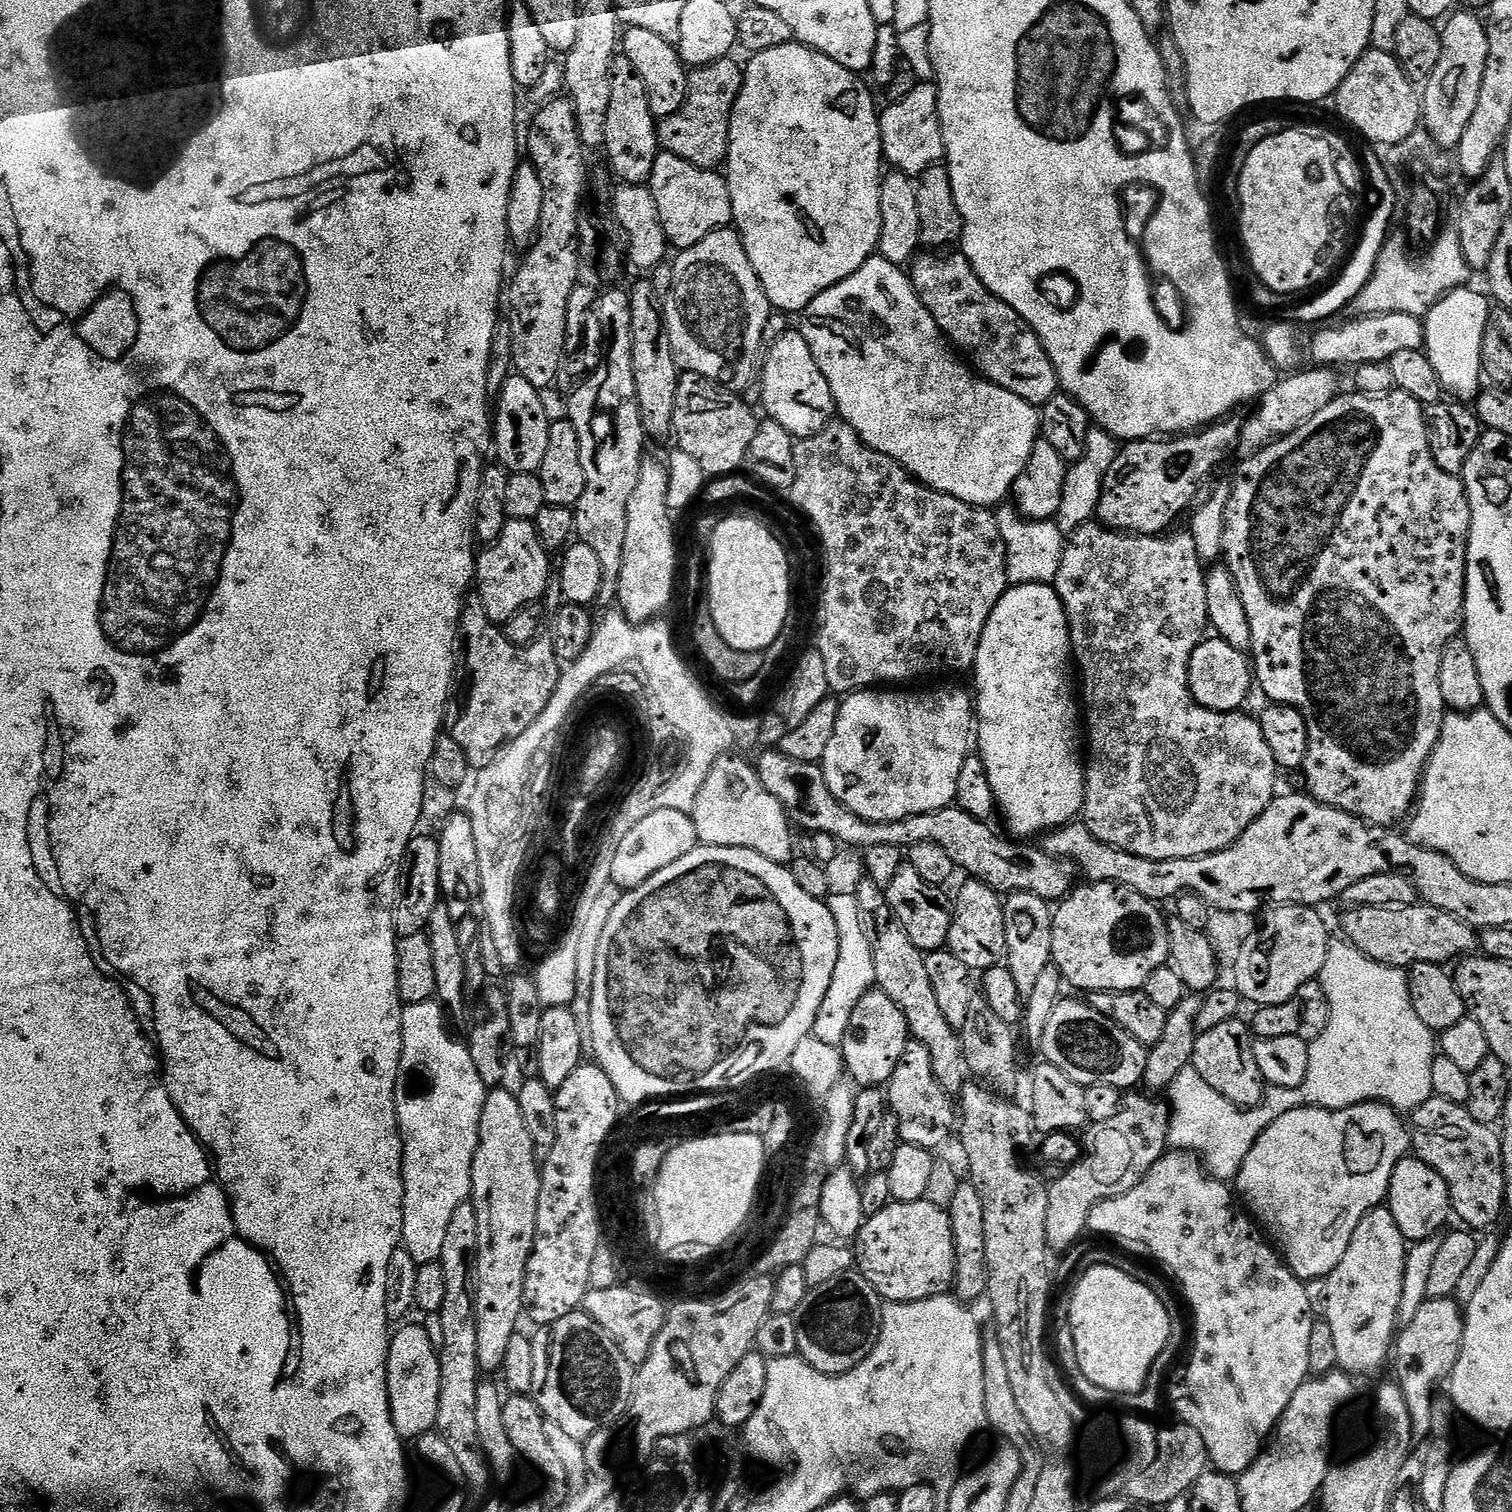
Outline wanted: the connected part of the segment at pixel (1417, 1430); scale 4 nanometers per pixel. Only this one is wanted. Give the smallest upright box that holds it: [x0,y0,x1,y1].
[1394,1298,1464,1442]

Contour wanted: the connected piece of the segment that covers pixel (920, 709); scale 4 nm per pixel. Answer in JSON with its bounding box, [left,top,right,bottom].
[823,688,974,822]

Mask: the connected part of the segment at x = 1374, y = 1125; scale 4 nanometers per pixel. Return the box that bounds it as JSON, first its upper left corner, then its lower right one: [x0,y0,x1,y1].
[1234,1102,1410,1282]

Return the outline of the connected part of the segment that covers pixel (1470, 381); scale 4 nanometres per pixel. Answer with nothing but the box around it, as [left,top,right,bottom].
[1423,286,1490,402]

